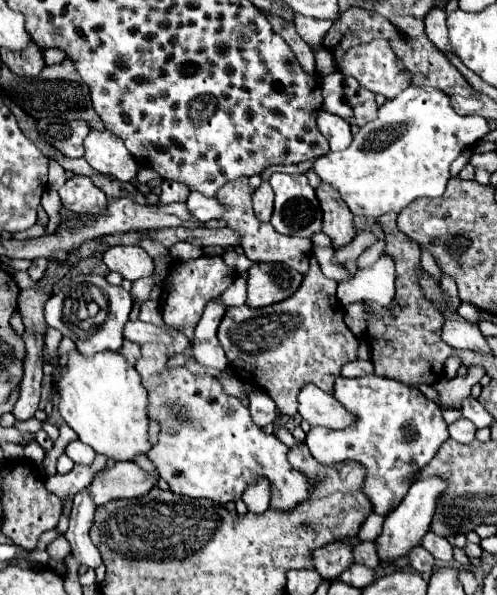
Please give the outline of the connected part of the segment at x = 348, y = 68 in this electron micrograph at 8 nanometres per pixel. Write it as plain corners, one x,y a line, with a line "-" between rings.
373,40
369,44
353,46
351,50
345,52
345,56
341,56
337,60
337,68
345,76
353,76
363,88
367,88
367,90
371,90
375,94
383,94
387,100
399,96
407,86
411,86
409,70
397,58
397,54
393,52
393,48
391,48
391,44
387,40

